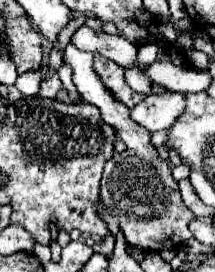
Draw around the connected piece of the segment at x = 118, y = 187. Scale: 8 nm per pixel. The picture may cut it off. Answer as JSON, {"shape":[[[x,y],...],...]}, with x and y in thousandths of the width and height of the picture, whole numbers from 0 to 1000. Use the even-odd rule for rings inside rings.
{"shape":[[[316,158],[298,188],[298,224],[344,261],[344,313],[353,335],[381,349],[381,364],[419,386],[447,386],[465,401],[465,423],[493,452],[540,467],[549,504],[586,526],[586,555],[530,570],[474,643],[474,695],[465,732],[521,768],[521,790],[549,798],[558,842],[577,849],[577,871],[595,893],[623,893],[679,923],[744,923],[744,915],[809,915],[847,893],[865,893],[893,857],[874,842],[874,820],[902,805],[902,783],[856,754],[828,673],[800,651],[791,607],[744,585],[726,548],[698,533],[698,489],[660,467],[642,467],[623,445],[595,438],[595,393],[549,379],[521,342],[474,313],[465,283],[428,254],[428,202],[400,188],[353,180],[335,158]]]}

